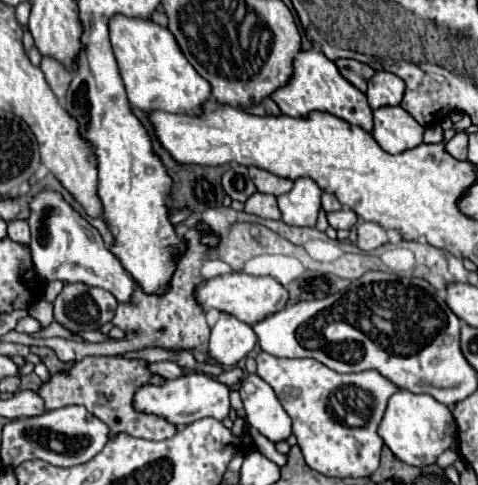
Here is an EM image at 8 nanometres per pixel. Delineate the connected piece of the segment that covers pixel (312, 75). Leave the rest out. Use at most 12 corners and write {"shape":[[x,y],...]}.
{"shape":[[315,49],[273,91],[281,113],[311,111],[373,129],[365,93]]}

